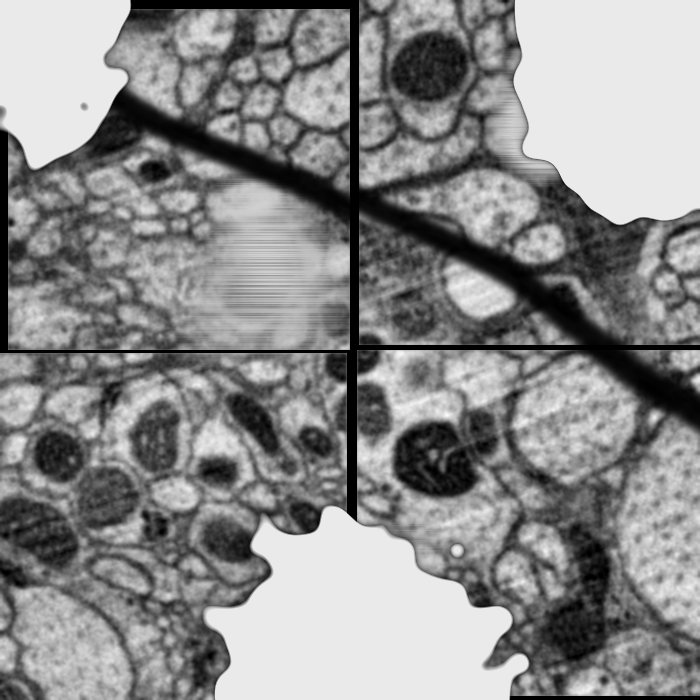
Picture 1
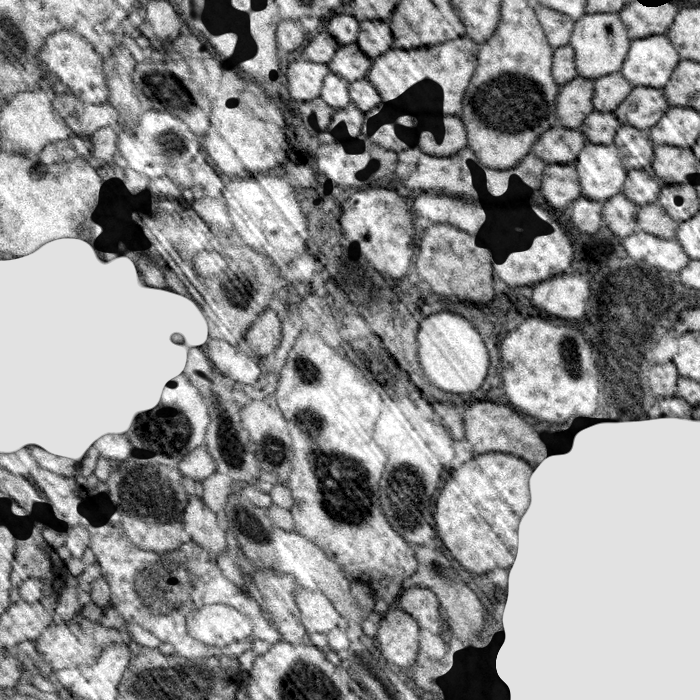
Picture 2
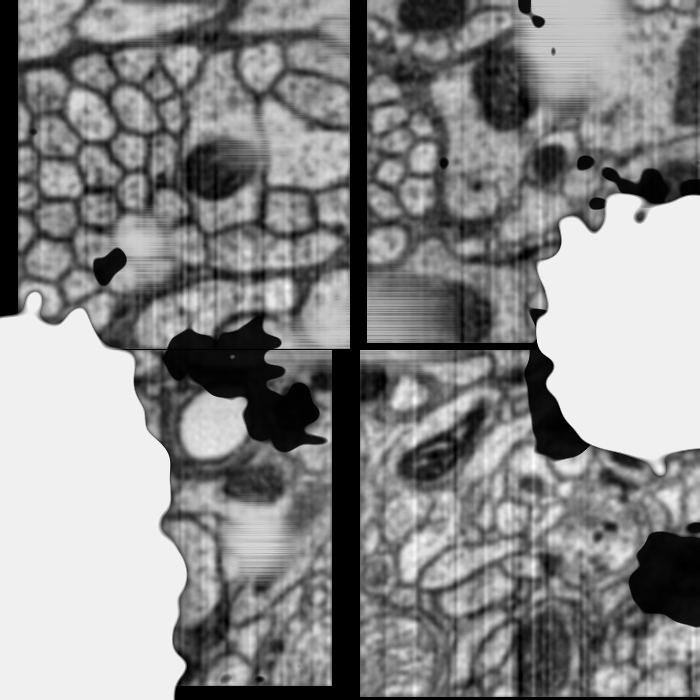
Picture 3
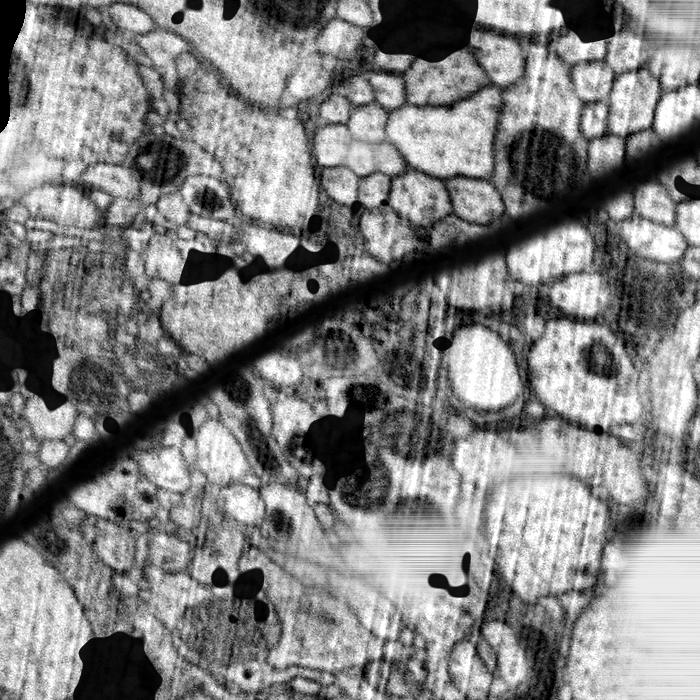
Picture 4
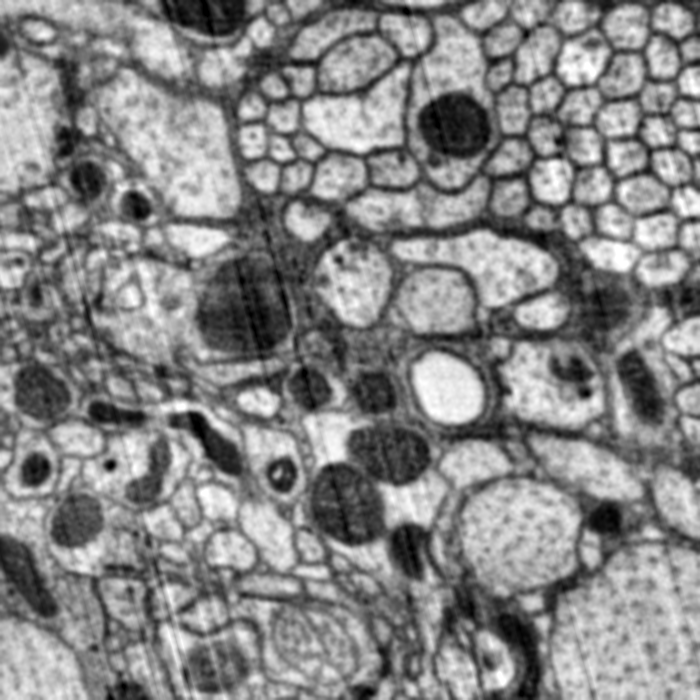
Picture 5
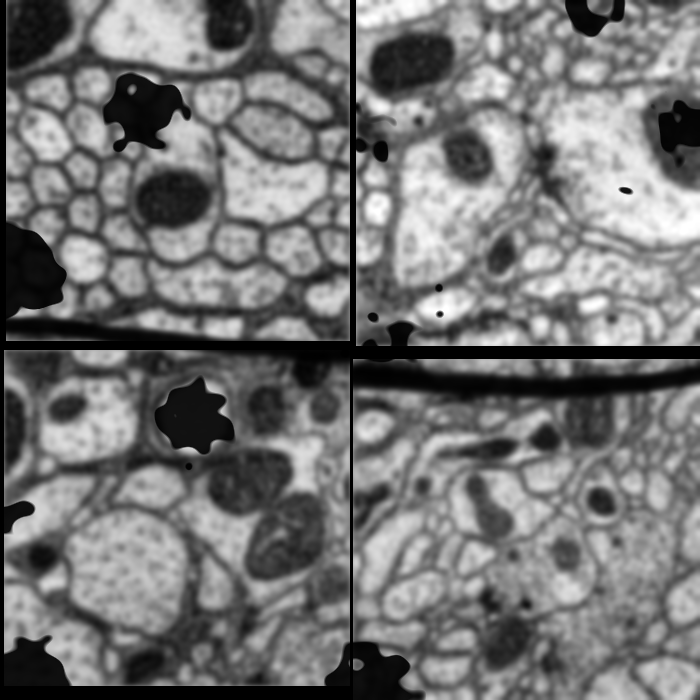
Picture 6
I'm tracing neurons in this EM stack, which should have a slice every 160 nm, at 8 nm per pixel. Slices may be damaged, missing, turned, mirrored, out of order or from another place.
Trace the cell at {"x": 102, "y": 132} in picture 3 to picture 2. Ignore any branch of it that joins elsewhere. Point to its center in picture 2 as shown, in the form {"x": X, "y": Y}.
{"x": 649, "y": 62}

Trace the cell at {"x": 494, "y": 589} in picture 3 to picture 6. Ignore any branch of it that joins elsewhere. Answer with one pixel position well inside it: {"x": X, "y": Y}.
{"x": 408, "y": 636}

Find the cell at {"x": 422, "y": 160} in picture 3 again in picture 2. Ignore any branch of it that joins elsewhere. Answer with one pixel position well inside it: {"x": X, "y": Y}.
{"x": 306, "y": 79}

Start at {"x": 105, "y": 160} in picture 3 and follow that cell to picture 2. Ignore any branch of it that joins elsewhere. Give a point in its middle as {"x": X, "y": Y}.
{"x": 644, "y": 109}

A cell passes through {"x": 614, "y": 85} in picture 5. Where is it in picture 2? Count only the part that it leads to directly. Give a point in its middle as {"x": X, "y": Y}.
{"x": 692, "y": 87}

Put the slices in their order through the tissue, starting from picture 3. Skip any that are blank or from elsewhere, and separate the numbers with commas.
3, 6, 5, 4, 1, 2

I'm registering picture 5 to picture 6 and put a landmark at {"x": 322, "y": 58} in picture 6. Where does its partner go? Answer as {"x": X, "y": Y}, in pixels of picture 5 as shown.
{"x": 294, "y": 0}

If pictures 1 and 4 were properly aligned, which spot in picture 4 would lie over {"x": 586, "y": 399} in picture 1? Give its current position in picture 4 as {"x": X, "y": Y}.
{"x": 565, "y": 520}

